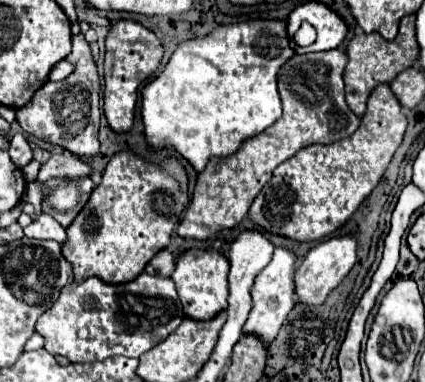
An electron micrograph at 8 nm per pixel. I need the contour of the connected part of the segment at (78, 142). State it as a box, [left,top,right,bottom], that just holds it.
[17,33,99,157]

